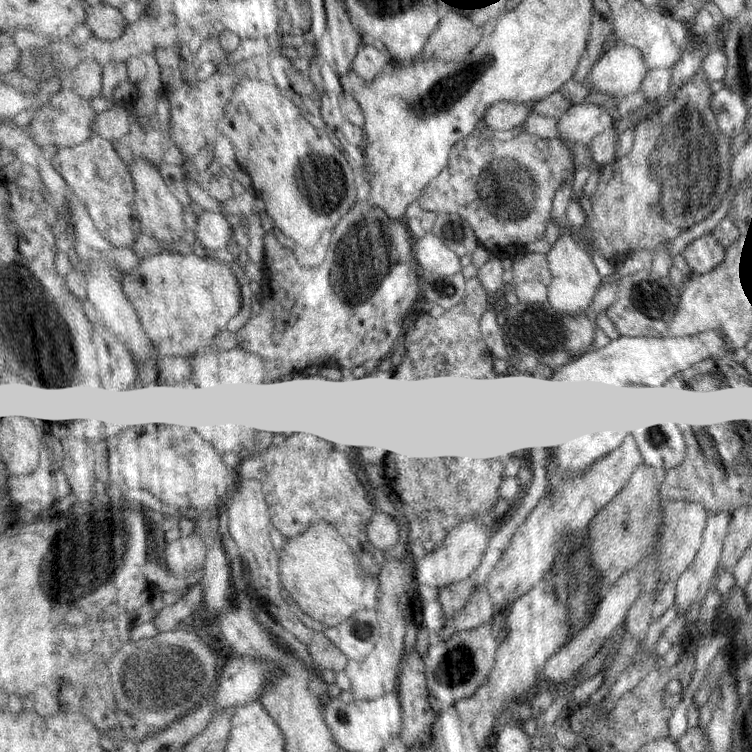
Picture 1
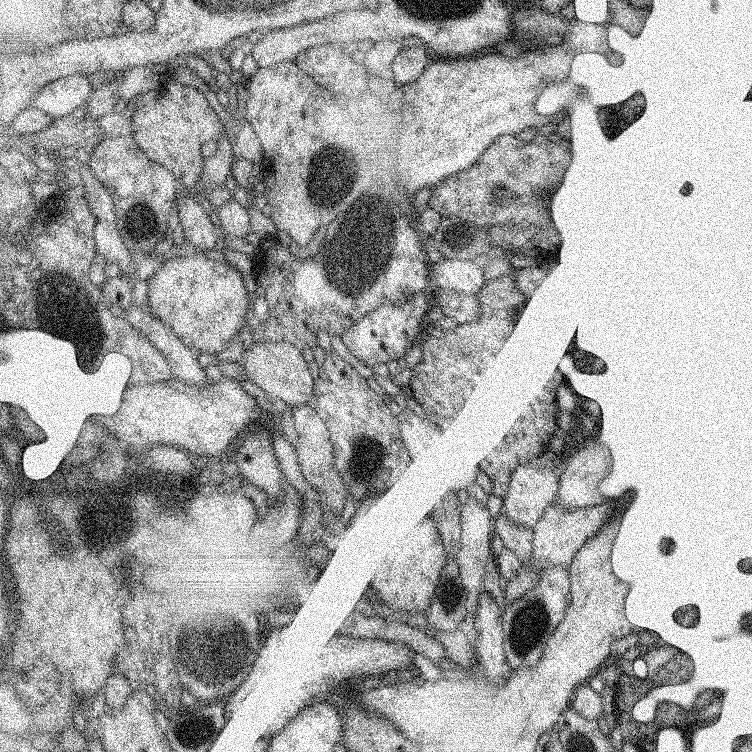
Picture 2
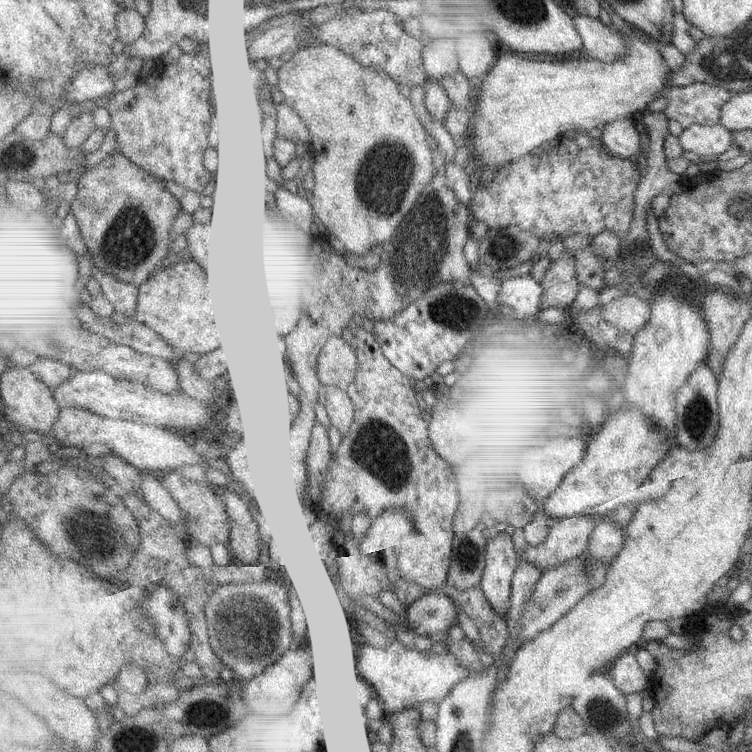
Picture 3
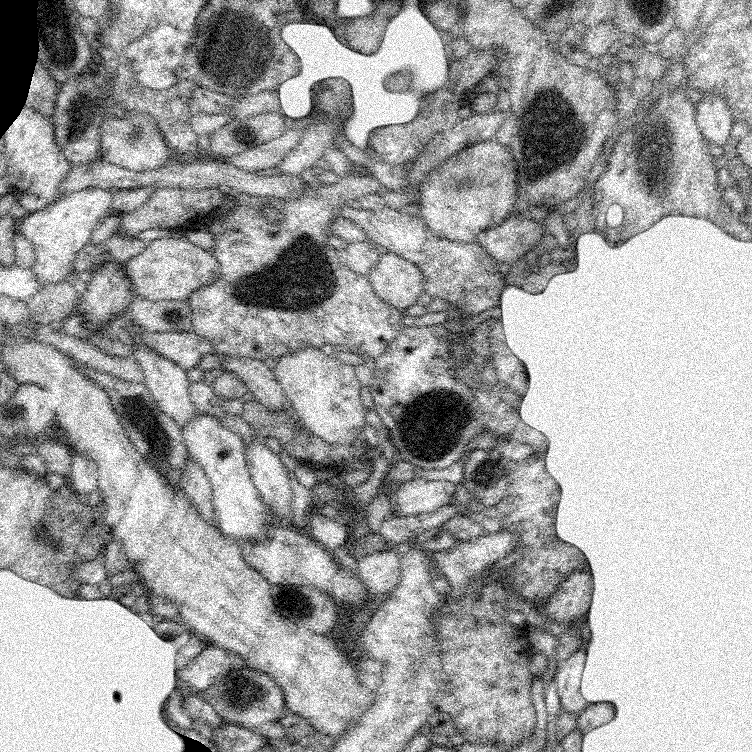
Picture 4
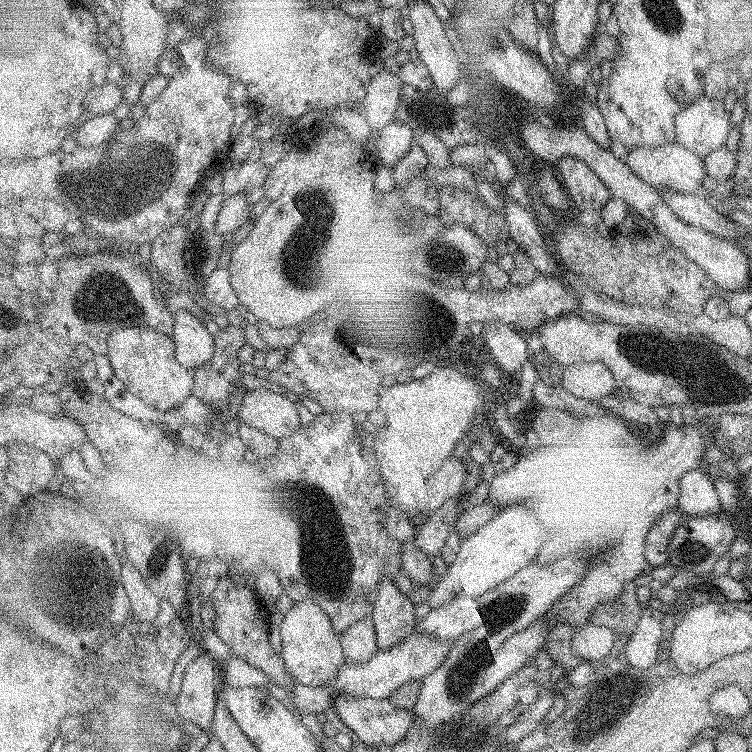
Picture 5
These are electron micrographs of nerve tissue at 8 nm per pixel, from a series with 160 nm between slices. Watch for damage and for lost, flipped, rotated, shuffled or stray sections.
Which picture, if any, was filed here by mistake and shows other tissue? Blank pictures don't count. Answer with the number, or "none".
none

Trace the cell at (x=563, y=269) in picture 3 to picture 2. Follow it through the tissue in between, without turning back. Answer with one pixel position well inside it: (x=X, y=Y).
(x=462, y=391)

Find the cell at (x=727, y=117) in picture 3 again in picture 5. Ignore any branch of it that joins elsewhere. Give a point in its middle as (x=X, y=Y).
(x=706, y=125)

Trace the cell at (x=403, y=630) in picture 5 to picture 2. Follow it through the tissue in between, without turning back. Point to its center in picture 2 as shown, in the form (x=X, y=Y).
(x=490, y=620)

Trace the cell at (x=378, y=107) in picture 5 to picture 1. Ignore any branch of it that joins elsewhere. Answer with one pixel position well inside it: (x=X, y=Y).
(x=340, y=43)

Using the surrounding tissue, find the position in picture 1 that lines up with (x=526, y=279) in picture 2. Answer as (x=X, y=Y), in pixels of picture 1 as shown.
(x=493, y=267)

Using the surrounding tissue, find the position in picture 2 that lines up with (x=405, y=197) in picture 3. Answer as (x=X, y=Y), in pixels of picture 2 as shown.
(x=345, y=197)

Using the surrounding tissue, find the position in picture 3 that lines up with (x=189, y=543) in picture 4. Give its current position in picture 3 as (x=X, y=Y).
(x=687, y=524)

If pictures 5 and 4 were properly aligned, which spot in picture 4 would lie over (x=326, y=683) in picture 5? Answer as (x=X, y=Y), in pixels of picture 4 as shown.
(x=122, y=276)

